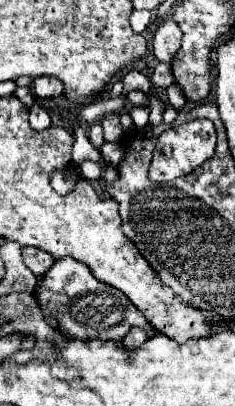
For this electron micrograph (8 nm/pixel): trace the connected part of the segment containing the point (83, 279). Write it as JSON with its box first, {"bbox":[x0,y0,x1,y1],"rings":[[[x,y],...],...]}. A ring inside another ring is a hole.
{"bbox":[36,257,156,345],"rings":[[[72,257],[54,261],[54,265],[38,283],[36,299],[46,323],[68,339],[80,339],[84,343],[100,339],[120,345],[124,333],[128,333],[132,327],[144,329],[148,337],[156,335],[156,329],[144,319],[144,315],[130,303],[130,299],[122,291],[116,291],[112,285],[98,281],[92,271],[84,267],[84,263]]]}

